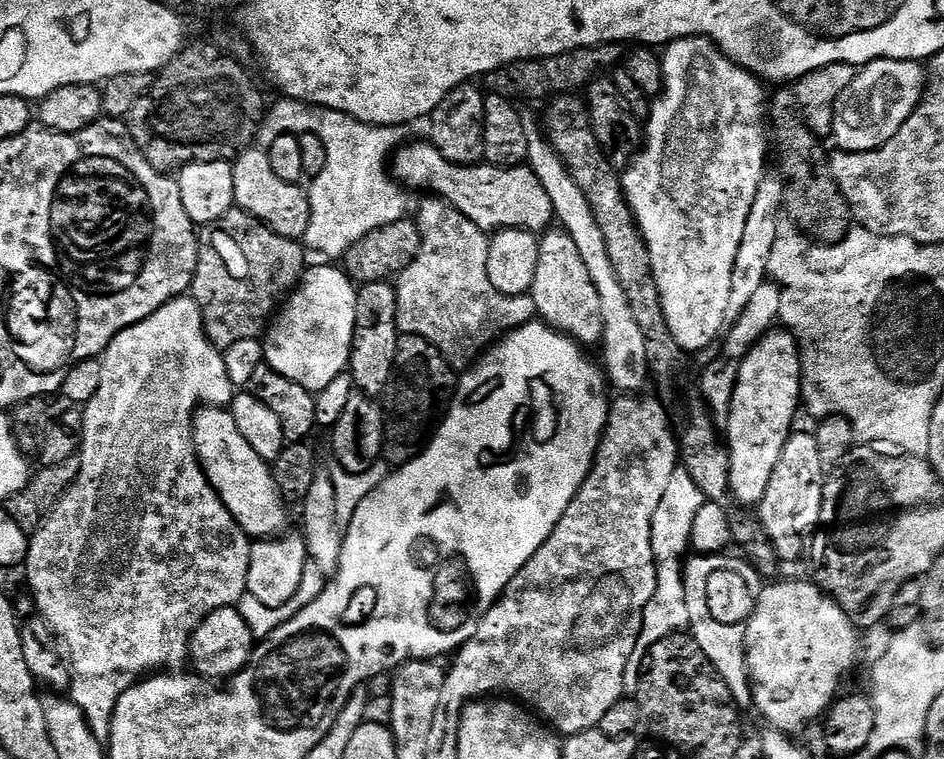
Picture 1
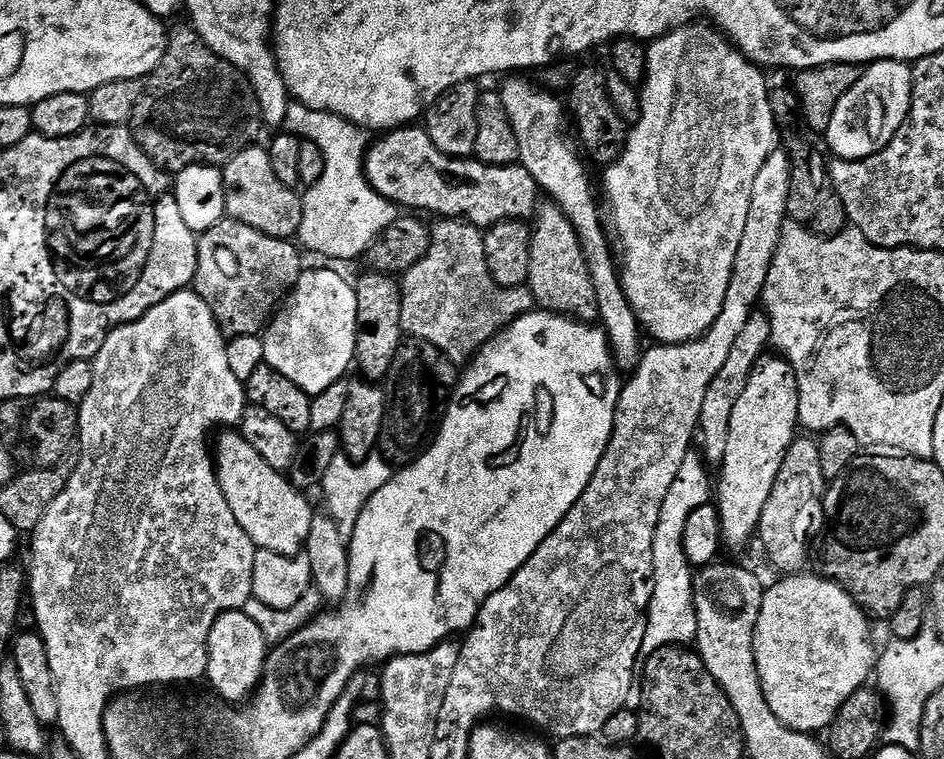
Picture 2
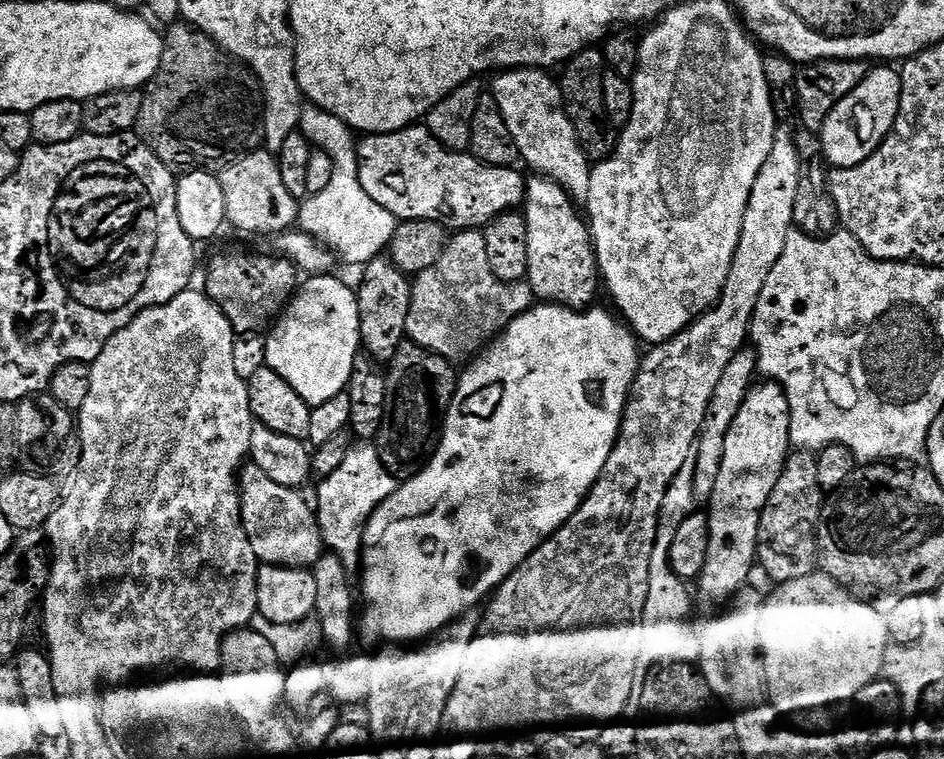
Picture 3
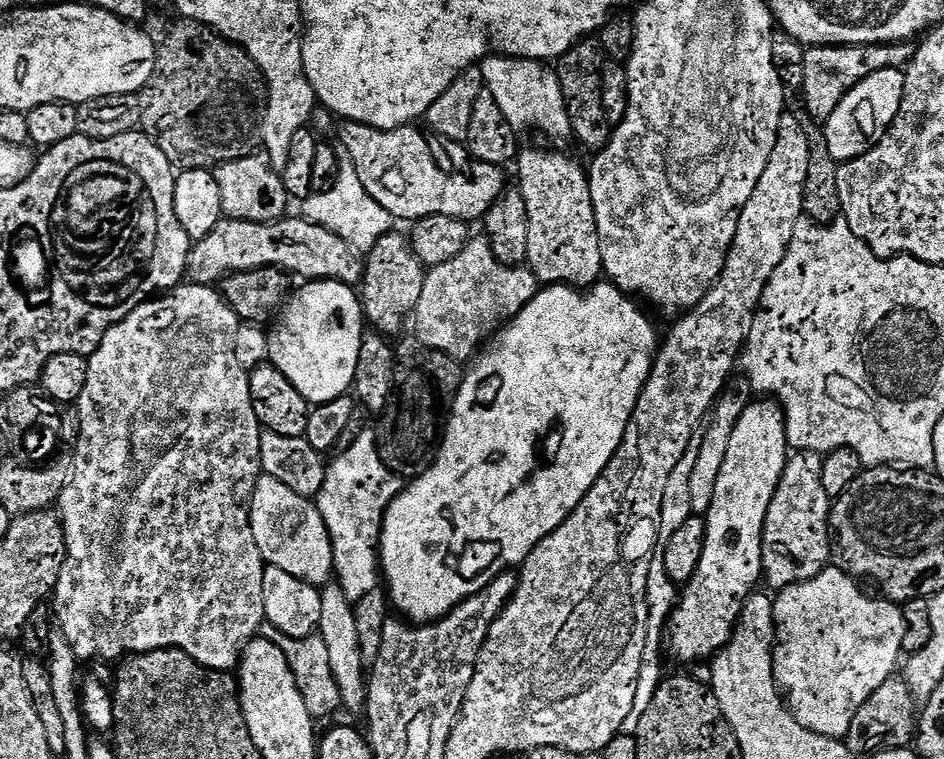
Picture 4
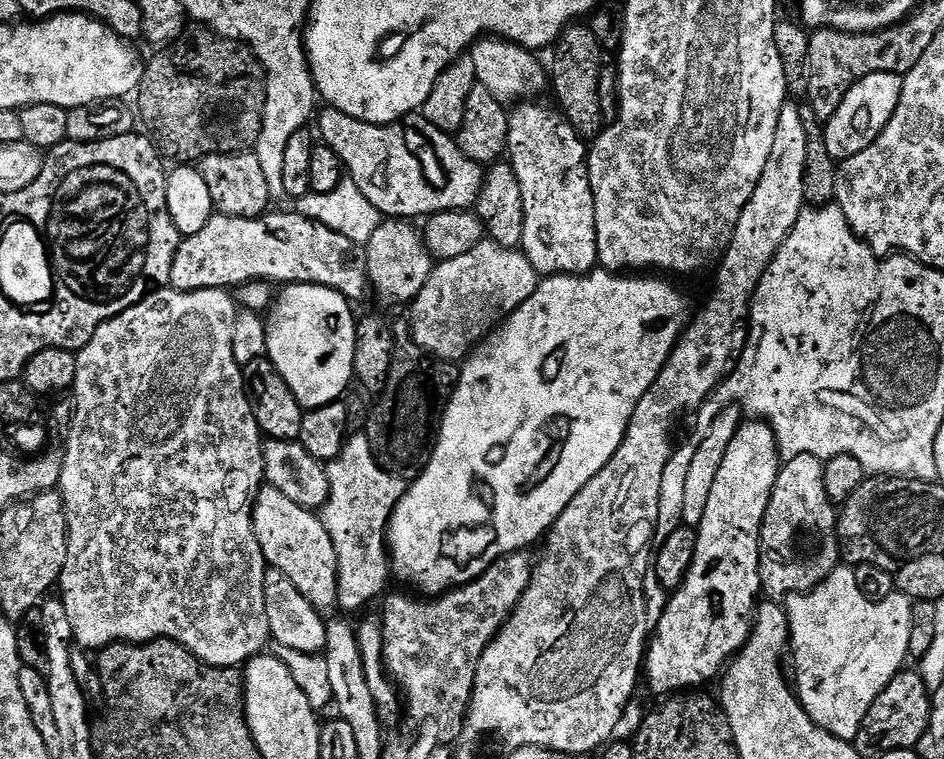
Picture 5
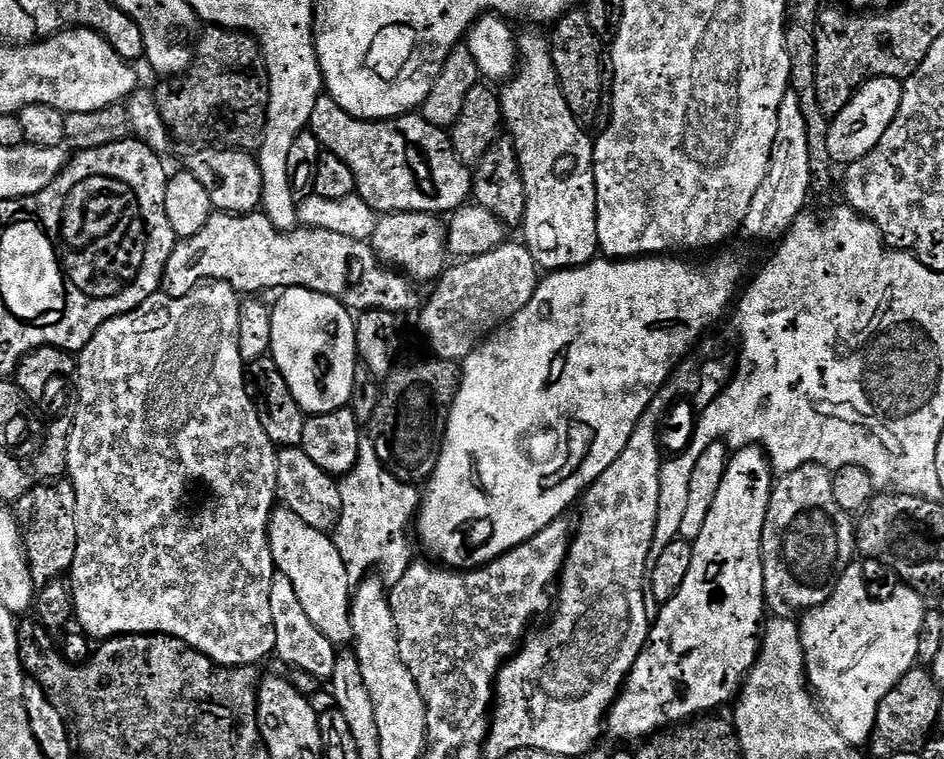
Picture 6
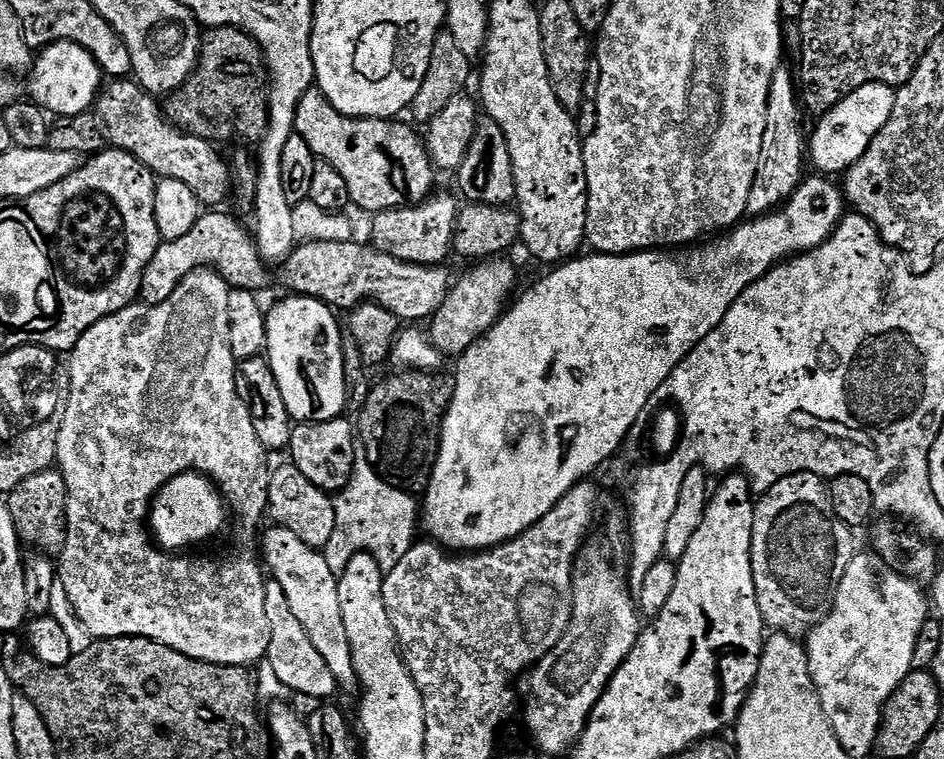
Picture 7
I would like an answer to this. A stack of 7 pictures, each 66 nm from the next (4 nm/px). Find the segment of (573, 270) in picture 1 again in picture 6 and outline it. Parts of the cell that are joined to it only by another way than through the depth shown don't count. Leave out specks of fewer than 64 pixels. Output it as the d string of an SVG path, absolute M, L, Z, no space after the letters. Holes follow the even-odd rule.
M528 30L524 37L520 36L518 40L518 67L515 69L511 80L503 85L504 93L499 93L500 111L502 113L503 123L506 125L507 135L512 141L512 147L516 150L516 157L520 163L520 173L522 182L526 186L526 214L522 225L523 243L527 245L530 254L536 260L541 269L549 273L563 272L566 268L581 268L584 264L589 264L597 259L600 243L598 242L598 222L596 221L596 183L594 182L594 140L590 135L587 136L585 125L574 118L570 106L566 106L566 98L560 89L560 83L556 77L556 67L552 61L552 49L549 41L539 36L539 31Z

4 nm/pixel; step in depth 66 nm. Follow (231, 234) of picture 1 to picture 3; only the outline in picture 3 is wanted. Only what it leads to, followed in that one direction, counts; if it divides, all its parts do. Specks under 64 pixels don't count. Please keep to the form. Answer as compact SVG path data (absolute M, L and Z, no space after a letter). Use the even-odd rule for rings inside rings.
M220 252L208 264L206 294L238 333L263 333L284 311L298 288L298 269L279 254L251 256L248 252Z

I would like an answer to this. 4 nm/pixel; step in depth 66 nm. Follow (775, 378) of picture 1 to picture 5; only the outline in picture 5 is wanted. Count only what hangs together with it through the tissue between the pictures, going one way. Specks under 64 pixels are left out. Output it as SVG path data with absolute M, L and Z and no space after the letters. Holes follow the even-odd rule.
M755 418L741 423L734 434L734 442L730 442L730 450L726 450L726 458L718 470L718 478L710 489L710 502L706 502L706 514L702 514L702 522L696 533L694 562L686 574L684 585L671 593L661 621L654 629L654 635L646 648L642 672L646 677L646 684L648 680L649 686L660 698L668 698L685 690L696 690L699 689L696 688L699 684L708 684L712 679L715 681L748 641L752 622L756 618L758 601L762 596L760 527L781 463L782 457L772 427Z

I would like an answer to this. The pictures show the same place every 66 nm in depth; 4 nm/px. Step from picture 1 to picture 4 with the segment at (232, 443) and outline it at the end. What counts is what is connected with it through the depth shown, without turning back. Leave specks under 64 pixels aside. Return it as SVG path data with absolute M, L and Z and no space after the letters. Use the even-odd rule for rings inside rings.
M261 474L256 479L252 495L250 526L254 530L254 542L258 542L258 550L265 565L277 567L292 575L294 579L302 579L315 586L323 586L333 579L330 534L326 530L326 522L322 522L322 514L309 497L294 494L294 490L290 490L290 486L284 485L283 482L278 482L278 478Z

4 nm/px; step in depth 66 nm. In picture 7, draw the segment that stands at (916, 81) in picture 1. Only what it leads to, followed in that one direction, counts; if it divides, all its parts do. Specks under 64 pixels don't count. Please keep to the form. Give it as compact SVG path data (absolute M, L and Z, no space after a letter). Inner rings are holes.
M867 84L852 92L840 104L833 104L819 117L820 125L816 128L816 133L810 136L810 160L817 164L819 171L824 174L832 174L828 172L847 173L849 168L854 166L854 162L858 162L858 158L862 158L862 154L866 154L866 150L873 142L876 141L876 135L892 121L892 112L896 109L896 101L898 92L891 84Z

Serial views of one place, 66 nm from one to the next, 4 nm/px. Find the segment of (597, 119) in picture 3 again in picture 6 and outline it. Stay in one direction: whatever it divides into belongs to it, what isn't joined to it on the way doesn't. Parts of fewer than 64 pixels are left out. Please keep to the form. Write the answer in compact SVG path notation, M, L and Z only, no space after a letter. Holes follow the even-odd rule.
M582 10L566 13L561 20L556 21L551 32L552 61L556 67L560 89L566 98L566 106L570 106L574 118L581 124L591 125L599 108L600 99L606 92L603 88L606 64L605 61L604 64L600 61L601 37L596 36L594 30L590 30L590 22L586 22L586 14Z

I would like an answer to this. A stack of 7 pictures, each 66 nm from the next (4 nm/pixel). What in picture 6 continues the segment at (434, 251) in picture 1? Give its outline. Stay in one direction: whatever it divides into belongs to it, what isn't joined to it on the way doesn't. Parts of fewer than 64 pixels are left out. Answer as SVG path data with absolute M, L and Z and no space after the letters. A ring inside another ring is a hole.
M505 243L490 254L459 261L445 269L435 283L434 292L423 303L418 314L420 330L441 360L462 362L477 345L500 327L507 325L529 304L540 281L540 270L526 244Z

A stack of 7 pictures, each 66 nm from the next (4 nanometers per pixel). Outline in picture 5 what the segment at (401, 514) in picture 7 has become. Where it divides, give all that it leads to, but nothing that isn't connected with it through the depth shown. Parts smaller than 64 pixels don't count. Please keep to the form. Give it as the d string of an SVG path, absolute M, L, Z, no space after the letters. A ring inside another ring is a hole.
M367 435L347 437L340 456L327 465L330 494L322 509L322 519L334 542L334 554L338 558L338 590L336 608L344 612L360 612L371 600L379 601L385 595L384 587L390 577L390 553L388 550L388 523L392 520L398 502L406 491L405 481L391 476L374 458Z

